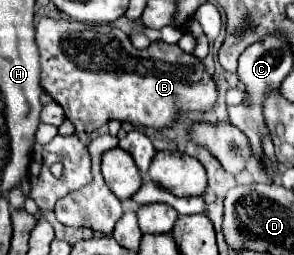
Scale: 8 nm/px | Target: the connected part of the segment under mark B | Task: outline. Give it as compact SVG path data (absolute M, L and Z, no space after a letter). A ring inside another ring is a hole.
M42 17L36 25L36 43L42 59L42 87L44 91L62 105L66 119L70 119L78 133L92 133L104 123L118 119L136 127L162 129L174 121L176 115L188 111L206 111L216 101L216 85L206 73L204 65L190 53L184 53L178 45L152 43L148 49L136 49L128 35L108 23L82 23Z

